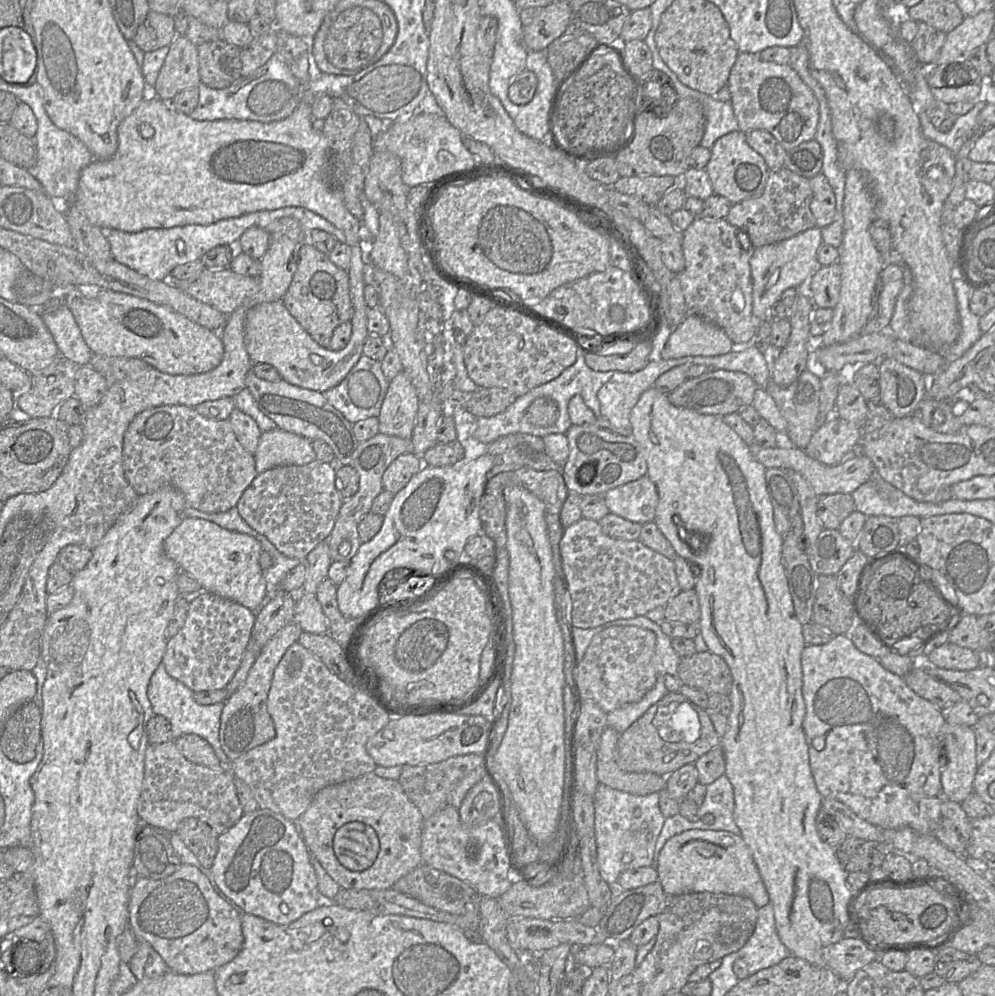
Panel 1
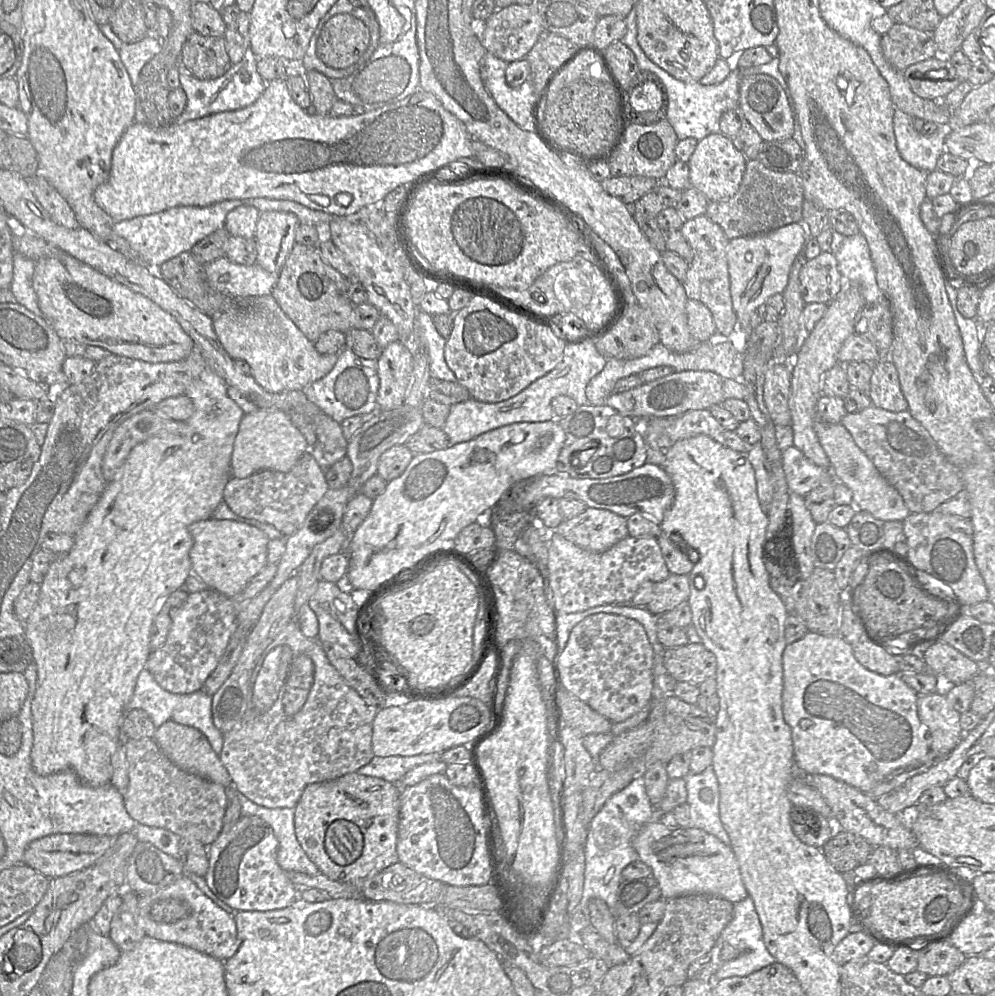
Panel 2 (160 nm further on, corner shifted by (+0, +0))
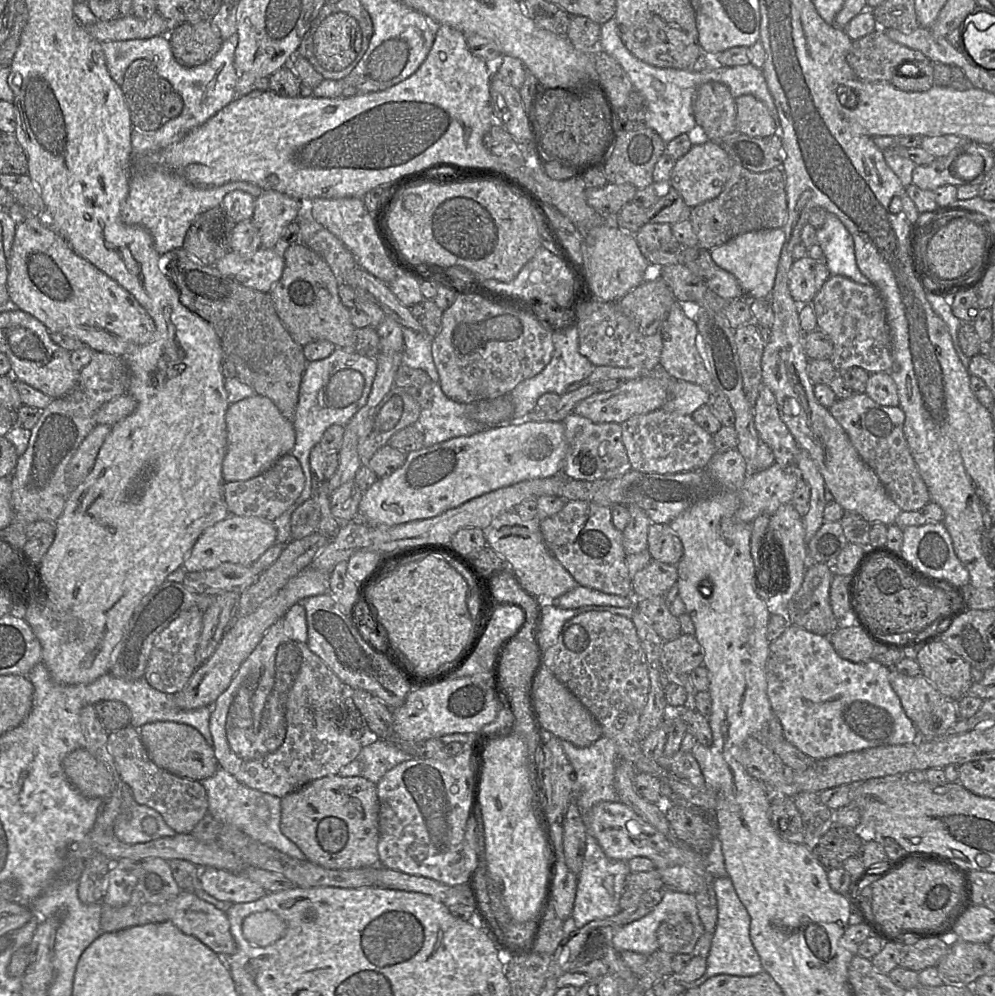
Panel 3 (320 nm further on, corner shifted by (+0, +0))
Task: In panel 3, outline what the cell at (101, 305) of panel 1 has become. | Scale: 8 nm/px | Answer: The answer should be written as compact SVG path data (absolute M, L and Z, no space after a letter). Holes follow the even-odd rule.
M29 216L23 221L17 221L12 253L10 259L8 260L8 270L7 290L9 300L15 303L20 310L32 315L34 318L40 321L50 331L50 333L55 332L68 337L77 338L89 346L94 352L106 352L117 356L125 356L131 350L135 349L136 347L146 345L152 342L155 338L156 326L154 320L138 302L138 300L111 277L99 270L89 261L79 256L71 248L68 242L50 226L50 224L43 224L42 220L36 216Z

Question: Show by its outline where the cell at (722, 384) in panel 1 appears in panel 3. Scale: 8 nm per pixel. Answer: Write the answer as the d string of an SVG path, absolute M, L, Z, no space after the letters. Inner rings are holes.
M643 375L637 379L623 382L614 390L596 393L585 398L575 406L573 413L594 423L615 422L621 424L632 416L647 414L660 409L667 397L667 391L659 379L654 376Z

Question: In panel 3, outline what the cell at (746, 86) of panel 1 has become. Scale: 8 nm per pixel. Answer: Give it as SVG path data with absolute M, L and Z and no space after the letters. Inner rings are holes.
M752 95L735 99L737 133L749 137L768 137L777 134L777 125L766 106Z

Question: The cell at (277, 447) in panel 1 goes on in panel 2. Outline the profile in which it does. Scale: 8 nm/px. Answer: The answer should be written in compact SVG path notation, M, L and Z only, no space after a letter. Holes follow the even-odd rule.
M270 408L245 414L234 442L231 476L244 479L263 470L288 472L308 452L308 448L306 440L285 412Z

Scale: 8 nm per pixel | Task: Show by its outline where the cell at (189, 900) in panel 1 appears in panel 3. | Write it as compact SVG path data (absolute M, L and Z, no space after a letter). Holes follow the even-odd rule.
M181 890L174 899L168 902L167 907L169 921L183 933L199 939L223 958L228 958L233 954L236 944L230 931L228 917L224 912L189 890Z

